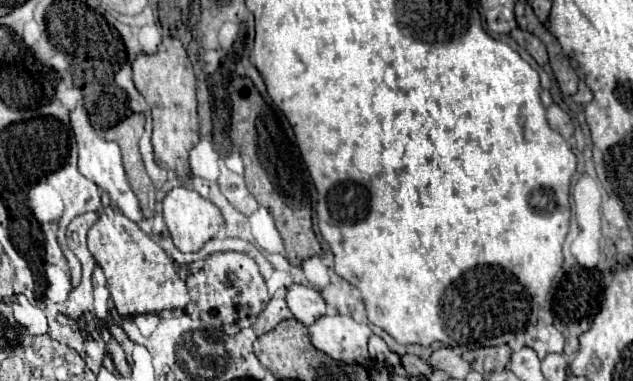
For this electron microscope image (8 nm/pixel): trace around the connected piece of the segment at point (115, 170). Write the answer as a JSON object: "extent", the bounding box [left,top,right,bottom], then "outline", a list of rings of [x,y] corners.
{"extent":[70,101,144,223],"outline":[[[82,101],[76,105],[76,109],[70,113],[70,123],[72,123],[72,129],[76,133],[76,143],[78,143],[78,171],[90,179],[92,183],[96,183],[102,191],[106,191],[112,199],[112,203],[134,223],[140,223],[144,217],[142,217],[142,211],[140,211],[140,203],[138,203],[138,197],[134,195],[134,191],[130,189],[128,181],[126,181],[126,175],[124,175],[124,167],[122,167],[122,159],[120,159],[120,147],[114,145],[114,143],[108,143],[106,139],[102,139],[100,135],[96,135],[94,127],[90,125],[88,121],[88,115],[86,115],[86,109],[82,107]]]}

